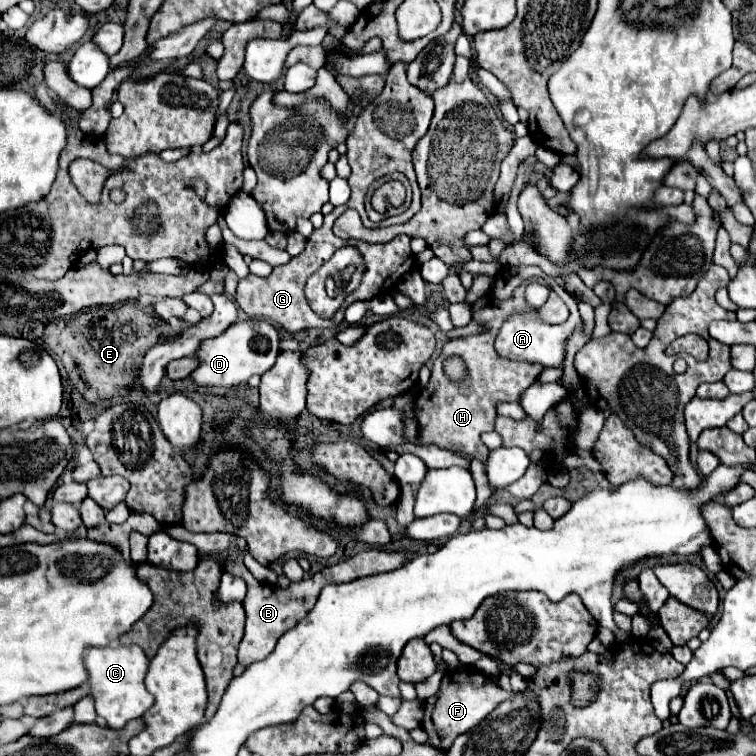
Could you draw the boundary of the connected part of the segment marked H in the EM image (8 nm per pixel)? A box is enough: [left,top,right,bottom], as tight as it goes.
[415,282,543,460]

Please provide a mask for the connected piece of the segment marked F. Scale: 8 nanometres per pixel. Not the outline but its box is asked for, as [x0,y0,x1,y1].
[421,666,511,752]

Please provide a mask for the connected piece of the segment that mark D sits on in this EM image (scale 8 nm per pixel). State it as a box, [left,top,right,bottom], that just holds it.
[191,318,279,388]

